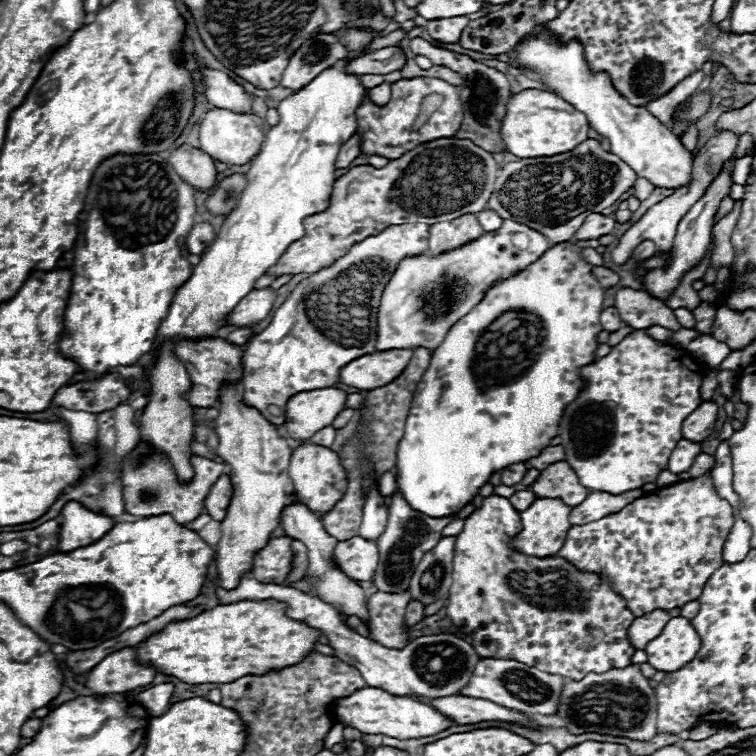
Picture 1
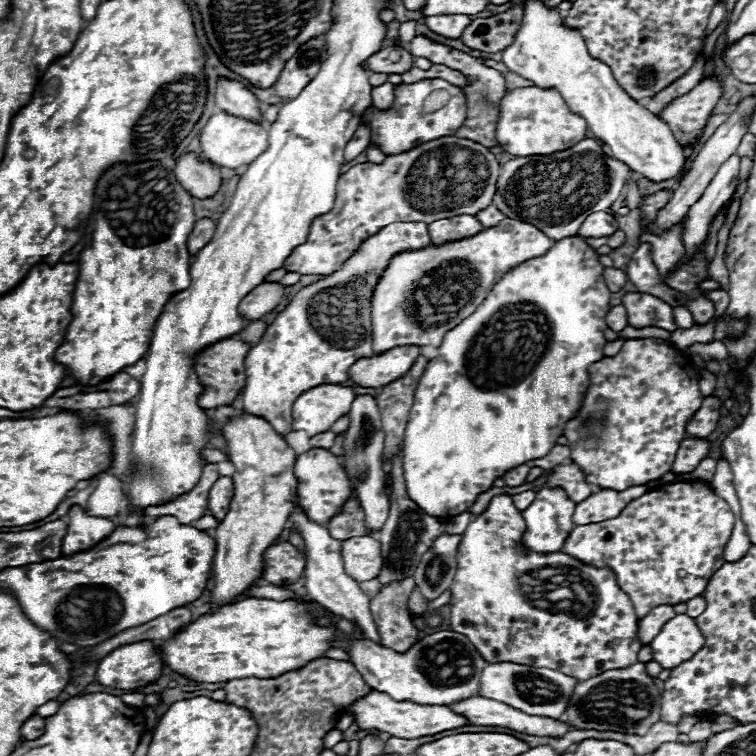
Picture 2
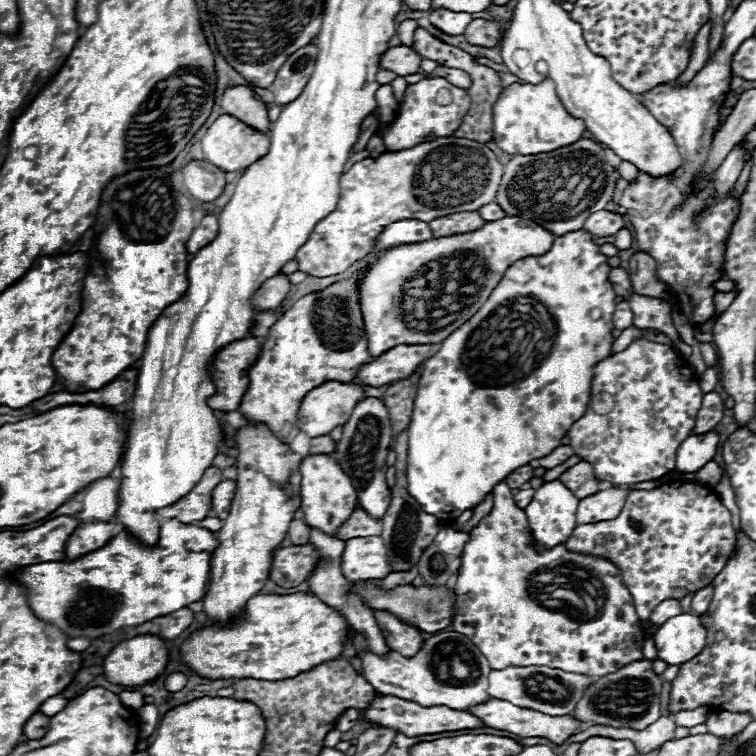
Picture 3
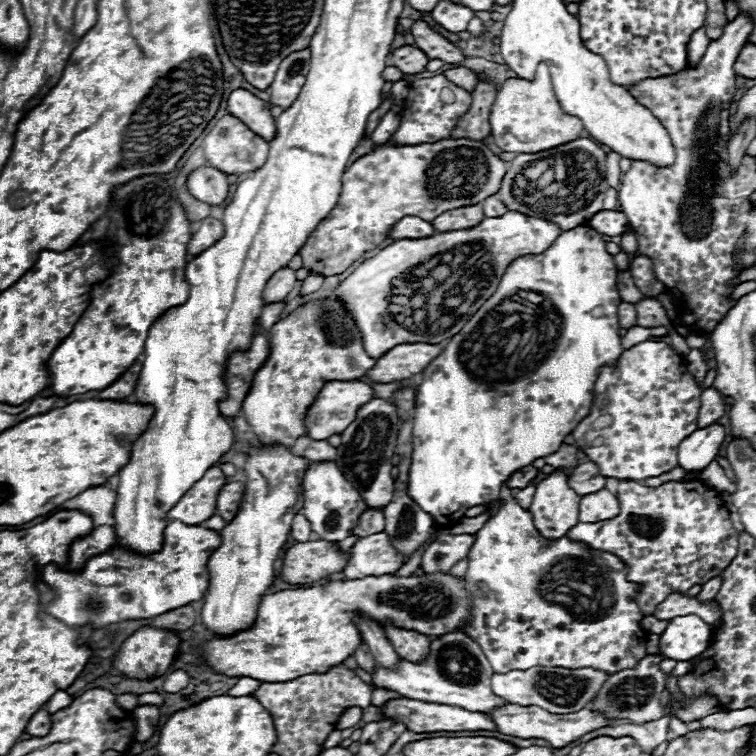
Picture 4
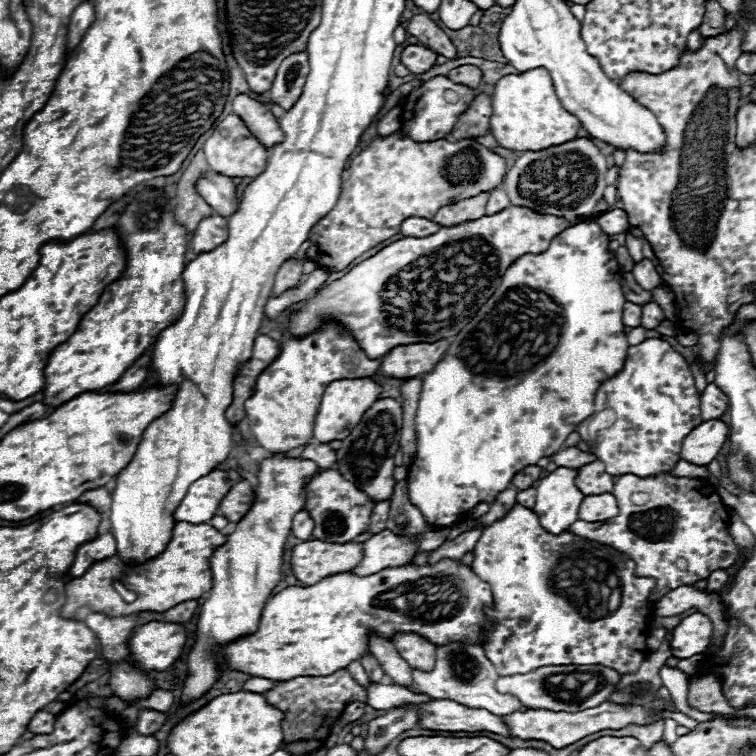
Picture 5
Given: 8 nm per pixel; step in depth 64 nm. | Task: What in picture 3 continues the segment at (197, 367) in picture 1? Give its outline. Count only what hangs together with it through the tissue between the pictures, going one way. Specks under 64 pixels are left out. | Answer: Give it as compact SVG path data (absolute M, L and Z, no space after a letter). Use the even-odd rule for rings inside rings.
M244 338L220 348L210 364L210 378L216 386L216 394L208 398L208 406L214 410L236 410L248 388L248 366L258 356L260 340Z

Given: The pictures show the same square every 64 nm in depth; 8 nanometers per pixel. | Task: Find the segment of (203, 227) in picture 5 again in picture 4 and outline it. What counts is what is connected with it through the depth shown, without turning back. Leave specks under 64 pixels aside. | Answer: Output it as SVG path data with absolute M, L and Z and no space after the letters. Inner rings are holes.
M204 218L198 226L198 230L192 234L190 242L188 242L188 254L196 256L202 250L210 248L216 240L220 240L224 234L224 226L220 220L216 218Z

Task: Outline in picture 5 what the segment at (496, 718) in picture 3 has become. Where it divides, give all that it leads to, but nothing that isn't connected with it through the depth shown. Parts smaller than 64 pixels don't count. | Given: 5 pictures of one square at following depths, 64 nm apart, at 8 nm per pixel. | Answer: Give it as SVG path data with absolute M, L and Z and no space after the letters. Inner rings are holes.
M600 704L596 708L588 708L588 710L580 710L580 712L550 712L550 710L528 708L528 710L516 710L502 718L512 736L522 738L522 740L544 740L554 748L570 746L570 744L578 742L580 738L600 732L600 730L618 730L628 724L648 724L648 722L658 720L654 716L646 716L646 710L642 706L634 706L634 708L626 710L626 708L620 708L614 704Z

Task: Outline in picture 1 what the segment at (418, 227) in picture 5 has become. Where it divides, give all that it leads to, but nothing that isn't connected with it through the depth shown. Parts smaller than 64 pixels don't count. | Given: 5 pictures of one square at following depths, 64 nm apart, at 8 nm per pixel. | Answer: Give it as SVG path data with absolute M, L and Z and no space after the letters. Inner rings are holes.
M400 224L382 230L376 236L368 236L362 242L356 242L342 258L338 258L332 266L310 274L290 296L274 310L272 322L248 342L242 356L242 388L244 402L254 406L264 414L266 420L280 426L284 424L284 406L290 396L296 392L308 392L316 388L328 388L338 382L338 368L346 366L350 360L372 354L376 350L378 340L378 308L380 298L394 274L400 258L410 258L416 254L424 254L428 250L428 224Z

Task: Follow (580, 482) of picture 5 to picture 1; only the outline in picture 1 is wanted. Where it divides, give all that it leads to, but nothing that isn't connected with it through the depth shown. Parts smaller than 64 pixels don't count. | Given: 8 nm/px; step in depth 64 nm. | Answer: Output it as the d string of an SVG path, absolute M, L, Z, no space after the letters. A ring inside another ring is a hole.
M556 462L544 468L530 484L530 490L538 498L560 498L568 506L578 506L590 494L590 490L578 482L576 472L566 462Z

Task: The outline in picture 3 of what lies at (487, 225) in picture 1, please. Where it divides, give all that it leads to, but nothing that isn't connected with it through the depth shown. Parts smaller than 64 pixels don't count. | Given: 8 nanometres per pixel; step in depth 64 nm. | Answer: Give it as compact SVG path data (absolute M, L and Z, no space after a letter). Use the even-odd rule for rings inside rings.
M490 202L490 204L486 204L486 206L480 208L480 216L484 218L484 222L492 222L492 220L504 218L506 214L504 214L504 210L496 202Z

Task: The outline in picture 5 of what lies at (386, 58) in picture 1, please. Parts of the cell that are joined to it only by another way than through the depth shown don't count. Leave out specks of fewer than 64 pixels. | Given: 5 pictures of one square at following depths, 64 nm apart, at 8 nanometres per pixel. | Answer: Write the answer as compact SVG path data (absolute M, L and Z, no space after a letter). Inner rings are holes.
M406 46L400 54L400 64L406 66L412 74L422 74L430 70L436 62L436 54L424 46Z

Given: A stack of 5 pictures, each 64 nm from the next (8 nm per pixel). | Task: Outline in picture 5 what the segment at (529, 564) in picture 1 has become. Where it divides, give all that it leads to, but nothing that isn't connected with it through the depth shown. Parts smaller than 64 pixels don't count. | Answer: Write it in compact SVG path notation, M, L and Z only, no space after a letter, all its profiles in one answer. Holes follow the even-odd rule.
M514 504L506 516L502 516L494 524L482 528L482 536L476 542L472 554L474 554L474 562L470 564L472 570L476 570L476 576L484 578L484 582L488 582L492 586L492 598L496 598L492 608L484 608L484 614L488 614L488 618L492 618L492 630L484 630L482 648L486 650L486 658L496 666L498 674L502 674L502 676L526 674L526 672L532 672L534 668L540 668L540 666L570 666L570 664L574 664L574 666L584 666L584 664L596 666L596 664L600 664L600 666L608 666L608 668L612 668L620 674L626 674L626 672L636 672L640 668L642 660L648 656L646 638L650 634L648 618L650 618L652 610L646 612L646 598L648 598L648 592L654 588L656 580L654 578L636 578L634 576L634 562L628 560L626 556L622 556L620 552L616 552L614 548L598 544L598 542L590 542L590 540L574 536L570 532L564 532L564 534L558 534L558 536L548 534L538 524L538 516L530 508Z

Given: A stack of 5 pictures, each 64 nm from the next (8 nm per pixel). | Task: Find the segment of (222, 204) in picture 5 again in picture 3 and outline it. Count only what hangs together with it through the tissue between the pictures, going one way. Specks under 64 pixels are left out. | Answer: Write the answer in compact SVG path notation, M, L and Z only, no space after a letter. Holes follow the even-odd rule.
M190 160L182 168L182 184L192 198L200 202L212 202L222 194L226 180L224 180L224 172L212 166L210 162Z

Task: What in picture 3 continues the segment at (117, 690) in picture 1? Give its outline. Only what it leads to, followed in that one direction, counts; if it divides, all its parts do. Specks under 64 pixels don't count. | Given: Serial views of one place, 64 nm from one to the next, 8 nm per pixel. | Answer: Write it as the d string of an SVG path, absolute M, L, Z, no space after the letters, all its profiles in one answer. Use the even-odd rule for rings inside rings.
M136 636L120 642L104 658L104 676L120 686L144 686L158 678L168 662L168 646L158 636Z

